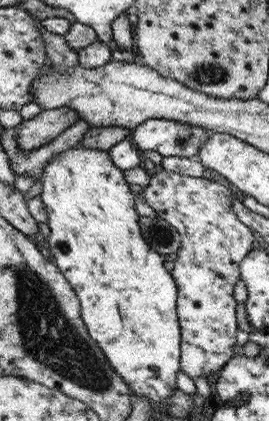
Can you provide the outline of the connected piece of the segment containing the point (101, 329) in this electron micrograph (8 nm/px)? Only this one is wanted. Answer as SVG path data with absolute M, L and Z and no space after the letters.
M78 144L53 158L46 165L38 181L42 181L42 193L39 197L47 207L47 224L50 226L51 231L46 240L46 245L50 250L55 266L63 272L67 277L67 281L74 288L76 295L79 296L79 302L82 304L83 321L87 325L89 334L99 343L100 348L108 358L108 363L120 375L120 378L123 378L123 381L130 386L134 396L145 398L151 404L169 404L171 398L179 390L178 386L176 386L176 376L180 372L180 326L178 326L177 287L174 284L174 279L170 276L170 272L164 268L164 258L158 252L155 252L142 237L140 224L138 224L138 214L134 210L134 193L130 192L130 188L128 188L130 184L126 184L122 169L118 170L112 164L108 152L104 152L104 149L84 148L81 144Z

